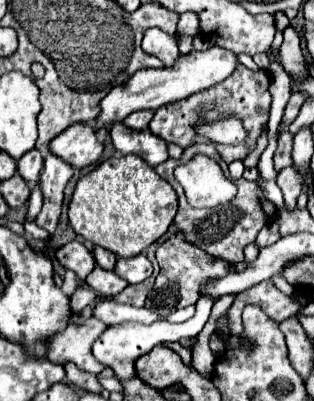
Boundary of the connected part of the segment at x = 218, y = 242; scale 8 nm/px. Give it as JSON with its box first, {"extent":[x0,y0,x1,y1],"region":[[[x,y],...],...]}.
{"extent":[148,158,276,264],"region":[[[169,158],[164,164],[158,164],[158,166],[154,168],[166,182],[170,182],[170,184],[174,186],[174,190],[176,190],[176,194],[178,194],[178,214],[176,214],[172,226],[168,228],[168,232],[166,232],[158,242],[154,242],[154,244],[148,248],[148,258],[154,260],[154,250],[156,250],[156,246],[160,246],[162,242],[166,242],[172,234],[184,232],[186,238],[192,238],[192,244],[196,244],[198,248],[202,248],[202,250],[208,252],[210,256],[216,256],[216,258],[220,258],[220,260],[226,260],[228,264],[238,264],[238,262],[242,262],[242,260],[244,260],[242,250],[244,250],[248,244],[252,244],[252,242],[256,240],[258,232],[260,232],[268,222],[274,220],[274,214],[276,214],[274,204],[268,202],[264,196],[262,196],[262,198],[258,196],[258,186],[256,186],[254,182],[248,182],[248,180],[240,178],[240,180],[234,180],[234,184],[236,184],[236,188],[238,188],[238,194],[236,194],[236,198],[234,198],[230,204],[218,206],[218,208],[214,208],[214,210],[194,210],[194,208],[190,208],[190,204],[186,202],[182,188],[178,188],[176,182],[174,182],[172,172],[174,172],[177,166],[178,160]]]}

